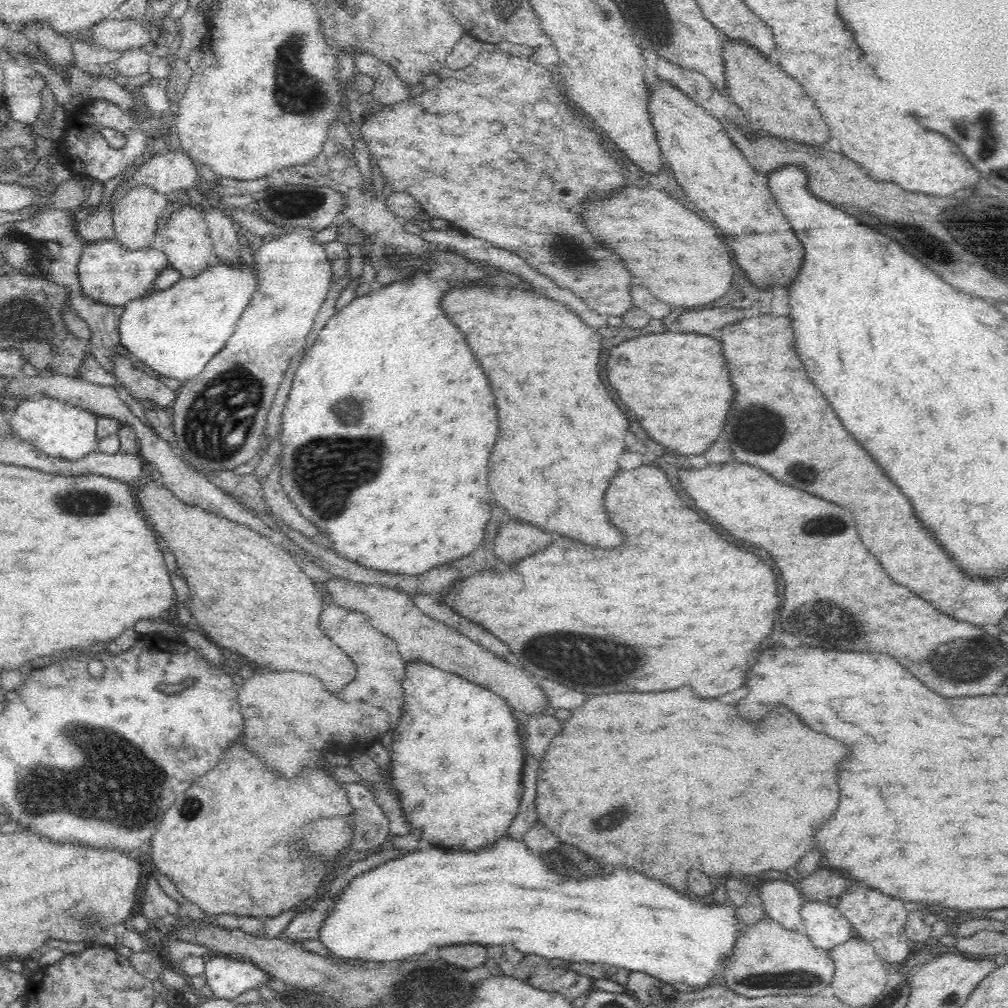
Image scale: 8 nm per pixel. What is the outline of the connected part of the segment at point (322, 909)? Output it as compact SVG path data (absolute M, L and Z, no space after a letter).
M336 897L322 899L294 917L284 930L282 938L291 942L319 940L319 932L324 920L328 918Z

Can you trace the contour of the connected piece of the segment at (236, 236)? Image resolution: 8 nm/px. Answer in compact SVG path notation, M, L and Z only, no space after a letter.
M205 206L204 213L216 257L229 266L236 266L241 257L242 232L222 209Z

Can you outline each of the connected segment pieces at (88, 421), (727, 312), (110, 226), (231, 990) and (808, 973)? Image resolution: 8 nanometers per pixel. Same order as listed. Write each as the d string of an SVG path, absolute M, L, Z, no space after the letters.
M42 397L20 402L14 414L5 420L6 426L12 427L17 438L30 443L48 456L60 460L80 460L97 448L98 419L99 417L94 413L66 401Z
M702 308L688 312L680 318L678 324L674 324L676 331L683 333L696 333L703 335L717 335L728 324L736 324L746 319L743 308Z
M124 173L118 174L116 178L104 182L99 209L76 223L78 237L82 238L87 244L102 239L115 239L114 217L112 217L113 204L110 203L110 200L113 200L114 190L123 177Z
M215 957L205 962L203 975L205 983L213 992L213 998L232 1000L244 994L246 990L257 988L271 995L266 984L270 982L267 972L248 960L232 957Z
M766 916L748 932L741 932L732 954L724 962L724 970L725 985L732 991L748 998L760 998L770 994L821 994L832 982L835 968L830 951L814 946L802 929L788 930Z

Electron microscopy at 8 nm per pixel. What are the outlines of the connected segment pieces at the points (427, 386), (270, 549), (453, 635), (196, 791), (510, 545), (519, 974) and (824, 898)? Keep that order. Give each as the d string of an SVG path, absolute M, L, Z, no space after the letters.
M427 273L420 274L420 278L417 279L412 276L403 281L391 282L388 286L377 286L367 295L357 296L337 311L317 334L315 342L306 351L295 372L292 390L283 408L279 458L282 465L280 483L286 495L292 499L298 511L308 521L318 526L320 531L328 533L328 539L332 541L332 550L336 554L369 569L414 576L442 564L451 563L452 560L468 556L472 550L478 548L484 536L484 528L488 526L490 520L488 460L496 444L498 410L486 374L476 362L462 332L450 322L446 311L440 307L442 296L450 288L452 284L448 280L442 278L432 280Z
M145 478L136 484L135 492L144 516L150 520L158 536L168 540L178 568L188 578L192 598L190 610L214 642L276 672L294 670L314 674L332 694L342 692L346 684L354 680L356 664L350 662L350 656L344 654L339 646L334 646L334 641L320 629L320 614L325 604L320 590L314 584L315 580L309 578L298 565L299 559L244 524L183 503L156 480Z
M335 577L325 584L332 596L330 603L367 614L374 628L396 641L398 650L406 662L420 660L432 663L432 666L440 667L444 671L456 673L461 680L486 687L502 696L513 710L523 712L528 717L541 716L542 710L548 706L548 695L540 687L539 680L528 670L522 668L522 676L520 676L518 666L508 664L504 658L492 654L490 650L484 650L468 636L460 634L458 630L422 612L408 593L341 577Z
M238 736L236 742L232 742L232 746L224 750L216 768L206 772L188 788L188 800L176 800L176 804L164 814L156 834L150 840L150 850L144 857L156 865L158 870L155 874L167 876L182 896L200 906L204 914L218 916L232 913L239 917L264 919L278 916L295 908L310 896L315 896L328 872L326 866L331 866L318 858L318 868L306 868L306 860L310 858L310 854L292 848L292 842L302 832L302 828L308 822L320 818L348 818L353 809L348 793L340 786L340 782L326 774L326 770L306 768L296 778L286 780L280 772L272 772L272 769L266 768L258 754L252 754L242 740L244 736Z
M510 522L502 526L494 538L496 556L504 564L516 564L552 544L552 536L548 532L522 522Z
M503 945L501 958L497 961L497 971L502 975L510 975L524 981L534 988L557 992L571 1002L578 997L595 990L593 979L574 970L550 964L550 959L535 954L517 955L514 945Z
M818 868L814 874L797 882L804 901L828 902L831 897L839 897L845 891L849 878L838 870Z

